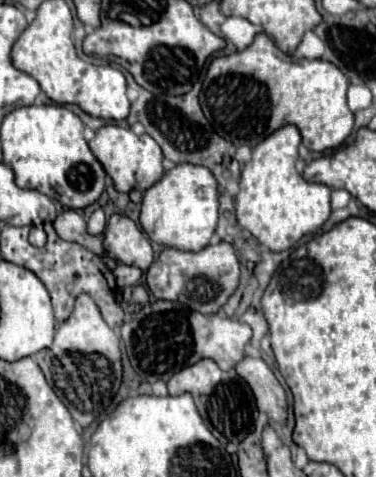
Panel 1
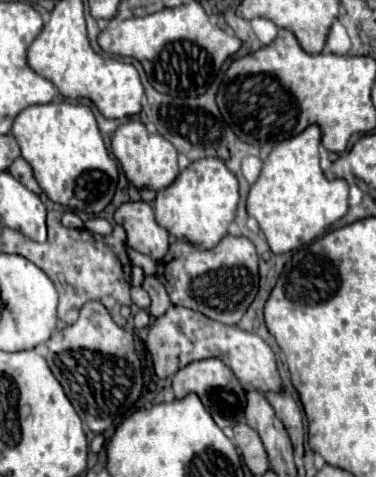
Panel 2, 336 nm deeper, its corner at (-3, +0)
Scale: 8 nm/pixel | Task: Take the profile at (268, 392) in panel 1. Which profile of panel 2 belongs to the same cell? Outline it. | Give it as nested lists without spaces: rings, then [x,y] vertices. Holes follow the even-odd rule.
[[[286,392],[282,394],[266,394],[268,402],[272,404],[276,416],[282,420],[282,424],[286,426],[292,444],[296,448],[296,456],[304,456],[304,424],[302,424],[302,412],[298,408],[298,404],[292,400],[292,396],[288,396]]]

